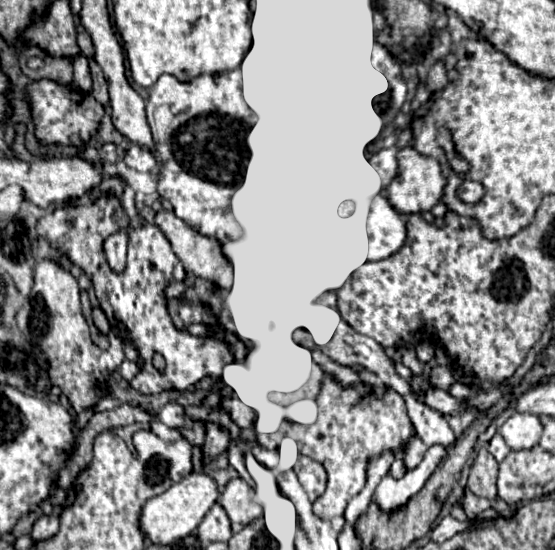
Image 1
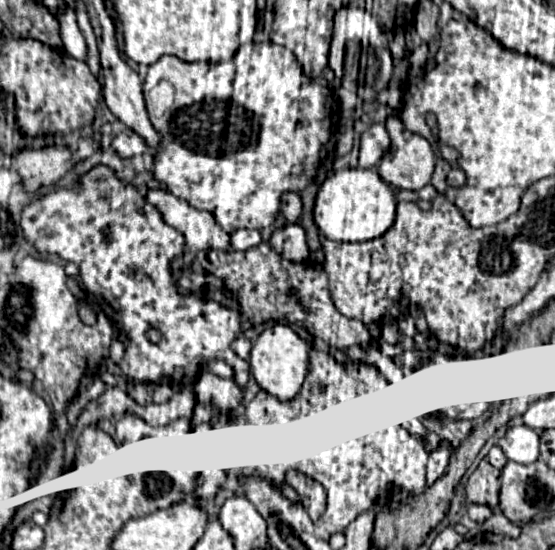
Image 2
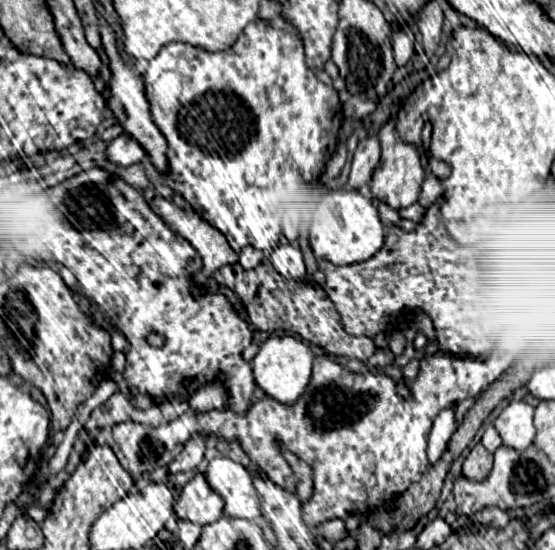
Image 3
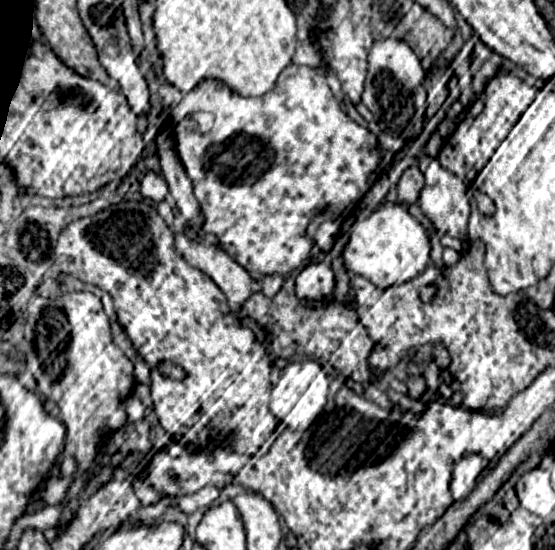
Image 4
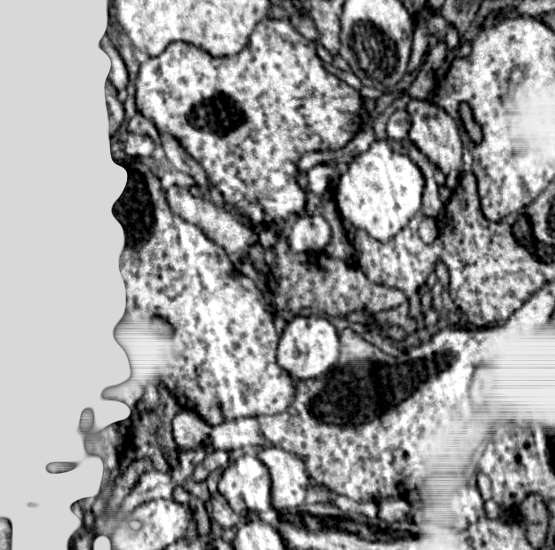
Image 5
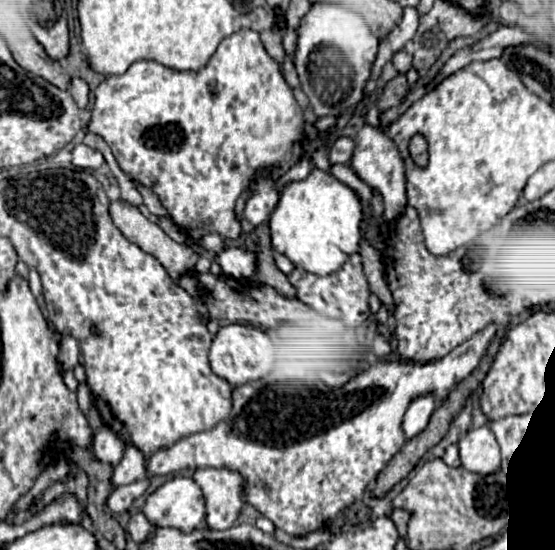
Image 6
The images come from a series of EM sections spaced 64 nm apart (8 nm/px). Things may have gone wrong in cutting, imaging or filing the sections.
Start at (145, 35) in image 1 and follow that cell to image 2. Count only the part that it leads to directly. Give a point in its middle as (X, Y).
(188, 3)

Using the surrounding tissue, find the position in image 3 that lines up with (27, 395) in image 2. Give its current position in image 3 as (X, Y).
(31, 401)

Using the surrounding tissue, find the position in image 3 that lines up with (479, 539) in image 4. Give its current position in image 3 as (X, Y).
(458, 484)

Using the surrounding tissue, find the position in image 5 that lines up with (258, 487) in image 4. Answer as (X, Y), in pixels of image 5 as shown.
(276, 443)

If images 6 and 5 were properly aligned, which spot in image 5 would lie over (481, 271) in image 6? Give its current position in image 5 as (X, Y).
(533, 235)

